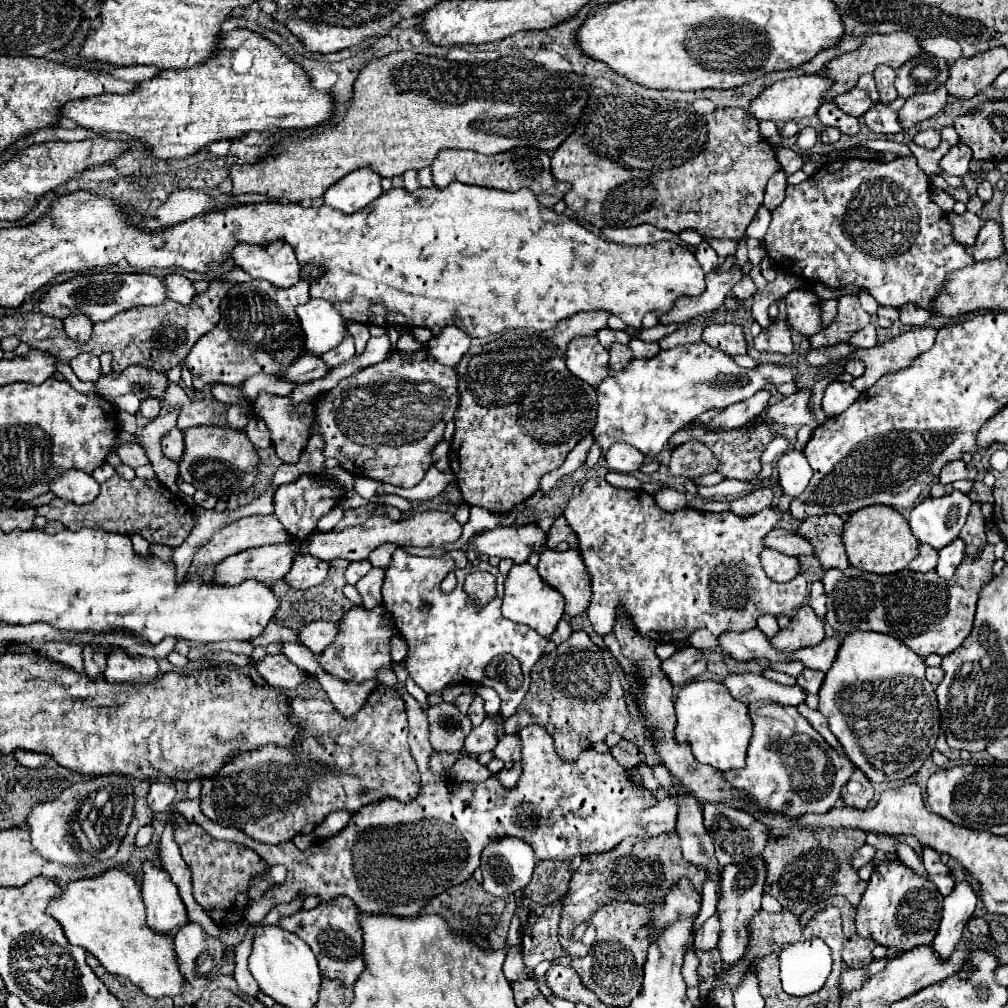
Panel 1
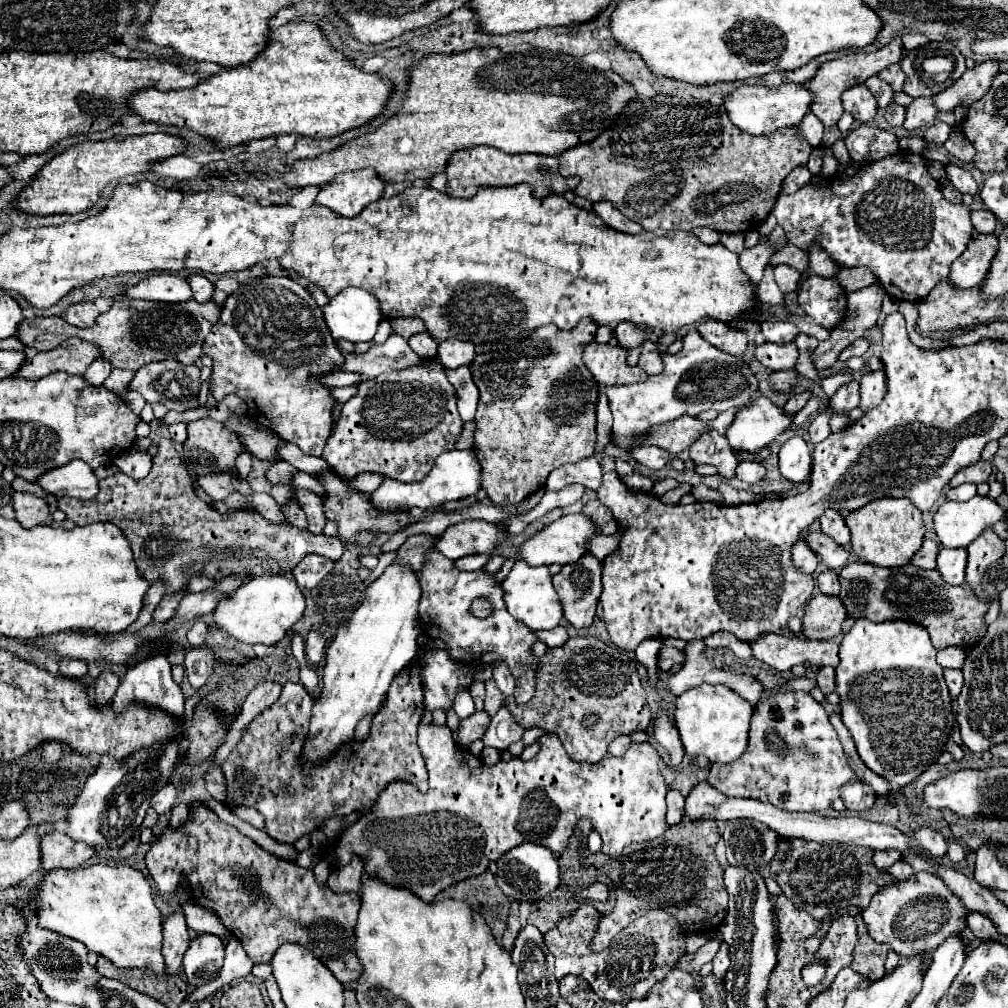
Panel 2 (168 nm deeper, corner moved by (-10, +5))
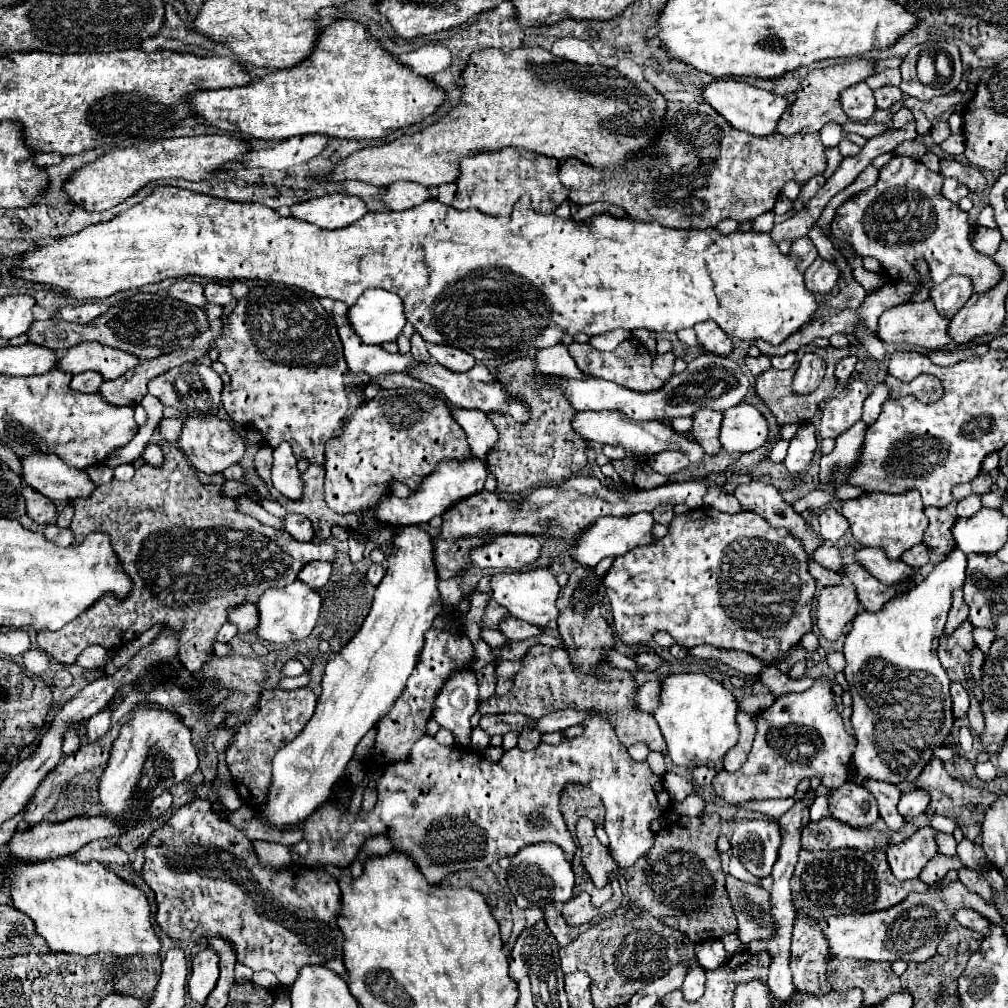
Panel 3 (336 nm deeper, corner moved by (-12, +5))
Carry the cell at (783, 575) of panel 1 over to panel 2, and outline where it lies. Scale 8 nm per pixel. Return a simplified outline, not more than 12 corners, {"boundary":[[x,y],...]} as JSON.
{"boundary":[[804,540],[792,546],[792,564],[812,574],[818,566],[816,554]]}

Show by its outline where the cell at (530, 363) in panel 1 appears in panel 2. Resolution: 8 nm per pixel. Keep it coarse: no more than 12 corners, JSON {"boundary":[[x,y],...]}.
{"boundary":[[596,322],[472,360],[494,506],[594,454]]}

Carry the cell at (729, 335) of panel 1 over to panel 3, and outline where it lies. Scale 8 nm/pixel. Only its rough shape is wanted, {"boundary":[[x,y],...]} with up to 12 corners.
{"boundary":[[716,322],[694,326],[698,344],[708,354],[726,356],[732,340]]}

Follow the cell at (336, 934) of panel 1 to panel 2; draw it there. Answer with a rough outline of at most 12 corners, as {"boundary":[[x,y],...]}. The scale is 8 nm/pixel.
{"boundary":[[204,804],[146,866],[186,884],[254,964],[280,942],[342,984],[364,968],[360,892],[320,888]]}

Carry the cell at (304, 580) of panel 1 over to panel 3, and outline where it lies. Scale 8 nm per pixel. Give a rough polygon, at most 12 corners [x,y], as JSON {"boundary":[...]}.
{"boundary":[[310,562],[298,580],[322,588],[332,572],[330,562]]}

